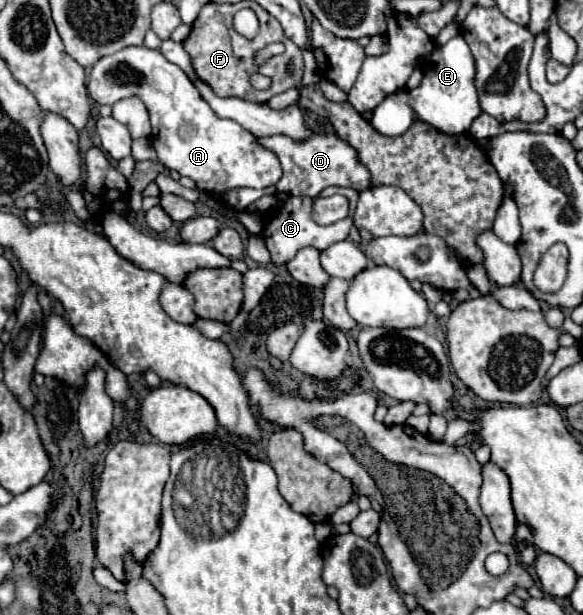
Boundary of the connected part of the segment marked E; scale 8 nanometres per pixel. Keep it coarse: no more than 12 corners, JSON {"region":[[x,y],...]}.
{"region":[[462,35],[436,47],[416,89],[370,119],[382,135],[424,121],[466,133],[482,113]]}

